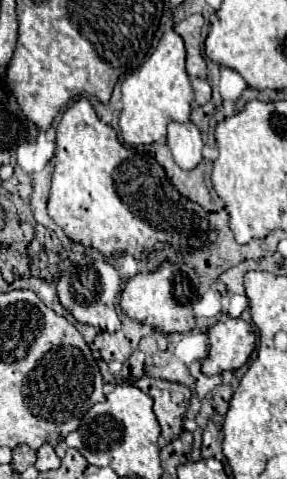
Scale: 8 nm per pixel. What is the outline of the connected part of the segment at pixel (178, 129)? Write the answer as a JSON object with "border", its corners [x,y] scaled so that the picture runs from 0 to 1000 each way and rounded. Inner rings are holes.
{"border":[[[585,257],[585,307],[606,324],[606,336],[634,353],[669,353],[704,336],[704,286],[676,257]]]}

